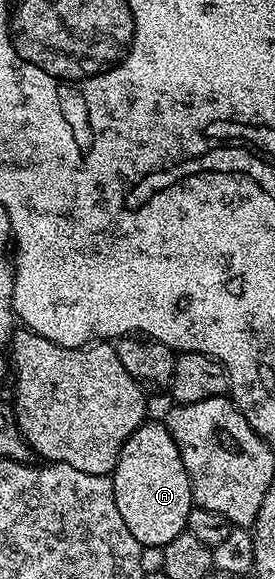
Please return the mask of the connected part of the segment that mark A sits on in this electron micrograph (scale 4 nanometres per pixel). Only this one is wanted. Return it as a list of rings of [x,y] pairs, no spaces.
[[[144,421],[142,426],[137,427],[133,436],[129,436],[129,440],[120,450],[119,462],[113,471],[113,481],[117,510],[121,512],[121,520],[125,520],[125,528],[129,528],[129,532],[133,532],[133,536],[139,541],[140,546],[162,548],[169,544],[169,540],[173,540],[178,534],[186,531],[187,517],[193,508],[193,499],[191,481],[173,436],[167,431],[166,425],[162,421],[151,421]]]

